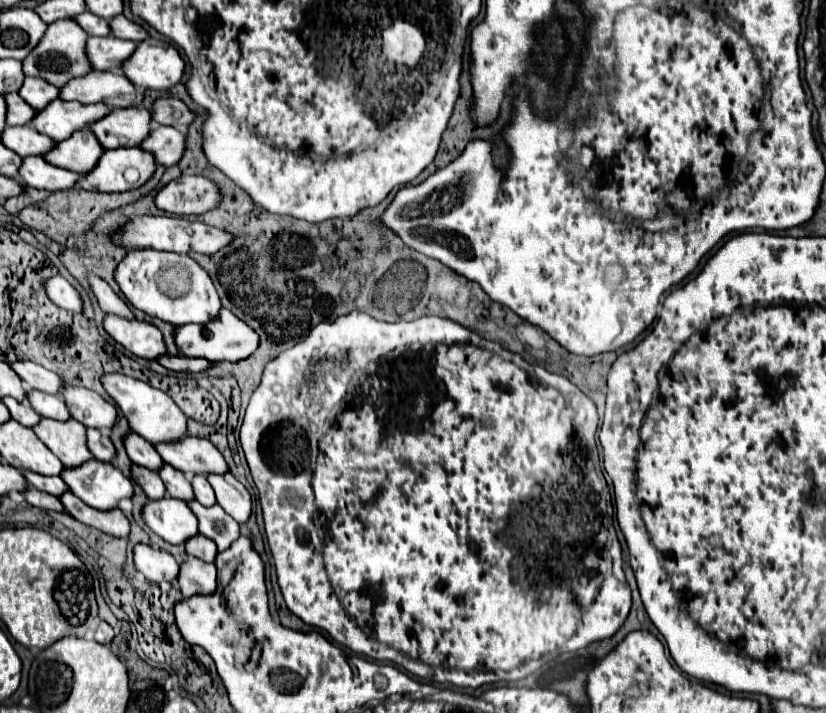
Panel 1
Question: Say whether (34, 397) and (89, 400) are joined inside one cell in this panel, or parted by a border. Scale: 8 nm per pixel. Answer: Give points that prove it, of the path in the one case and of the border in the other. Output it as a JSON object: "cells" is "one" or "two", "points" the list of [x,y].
{"cells":"two","points":[[61,397],[64,398],[65,403],[67,404],[67,409],[69,409],[70,411],[71,418]]}

